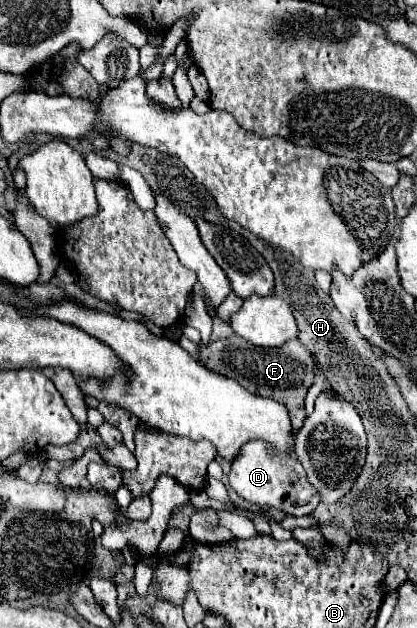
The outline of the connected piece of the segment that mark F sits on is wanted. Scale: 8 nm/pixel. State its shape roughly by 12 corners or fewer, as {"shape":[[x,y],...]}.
{"shape":[[238,335],[198,361],[286,405],[294,431],[316,361],[298,339],[254,347]]}

